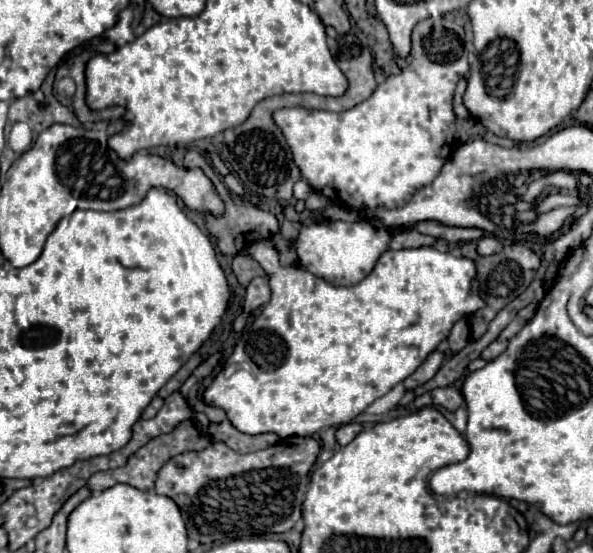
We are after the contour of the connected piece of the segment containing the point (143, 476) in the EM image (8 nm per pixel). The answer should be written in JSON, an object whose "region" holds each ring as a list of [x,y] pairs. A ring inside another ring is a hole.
{"region":[[[185,420],[185,422],[181,422],[173,432],[149,440],[149,444],[145,444],[143,448],[139,448],[139,450],[129,458],[127,466],[93,474],[93,476],[89,478],[89,484],[87,484],[87,486],[91,488],[93,494],[99,494],[99,492],[103,492],[103,490],[107,490],[107,488],[111,488],[111,486],[115,486],[115,484],[119,484],[119,482],[131,484],[131,486],[135,486],[135,488],[139,488],[139,490],[153,490],[153,488],[155,488],[157,474],[159,474],[161,466],[163,466],[169,458],[173,458],[173,456],[177,456],[177,454],[183,454],[183,452],[193,452],[193,450],[197,452],[197,450],[203,450],[203,448],[207,448],[207,446],[211,446],[209,436],[203,434],[203,432],[195,426],[193,420]]]}

